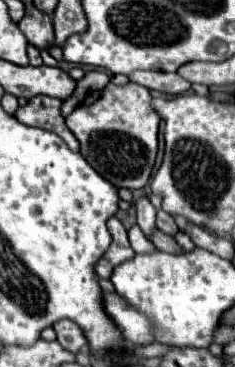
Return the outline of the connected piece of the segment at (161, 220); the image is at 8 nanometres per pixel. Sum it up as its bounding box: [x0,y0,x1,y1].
[156,204,178,236]

